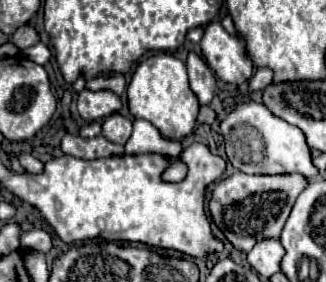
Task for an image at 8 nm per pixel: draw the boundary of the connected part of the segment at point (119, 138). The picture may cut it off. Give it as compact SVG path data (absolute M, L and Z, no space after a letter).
M112 114L102 122L104 128L104 136L114 142L114 144L126 144L126 140L132 134L132 122L128 118L124 118L122 114Z

